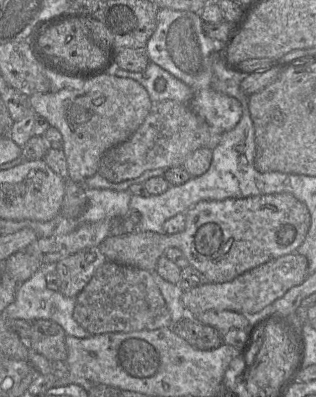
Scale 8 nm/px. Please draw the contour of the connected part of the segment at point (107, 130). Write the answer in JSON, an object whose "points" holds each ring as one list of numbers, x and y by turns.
{"points":[[104,74,90,80,86,80,85,84,80,89,64,88,58,92,36,93,30,96,30,105,32,110,42,117,44,117,50,126,57,128,63,137,63,151,66,156,68,165,68,179,76,183,84,184,85,180,98,172,98,167,102,156,111,148,125,142,133,133,141,126,146,117,148,116,153,103,150,100,149,94,146,89,137,81,129,78,120,78,116,75]]}

